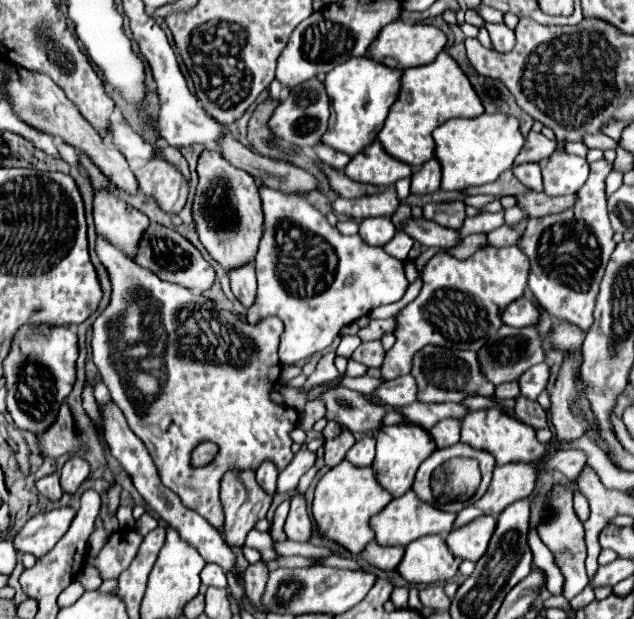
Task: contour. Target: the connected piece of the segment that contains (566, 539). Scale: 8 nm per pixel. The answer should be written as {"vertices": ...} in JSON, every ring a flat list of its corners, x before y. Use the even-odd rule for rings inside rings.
{"vertices":[[555,486,553,488,555,496,551,500,551,506,553,506,553,516,551,520,543,520,539,524,539,538,543,540,543,544,553,552,555,556,555,564,559,566,561,574,563,574,563,596,567,600,571,600,573,596,577,596,587,584,587,574,585,574,585,556,587,556,587,550,585,550,585,538,583,538,583,524,581,520,577,518,575,510,573,510,573,496,567,488,563,486]]}

